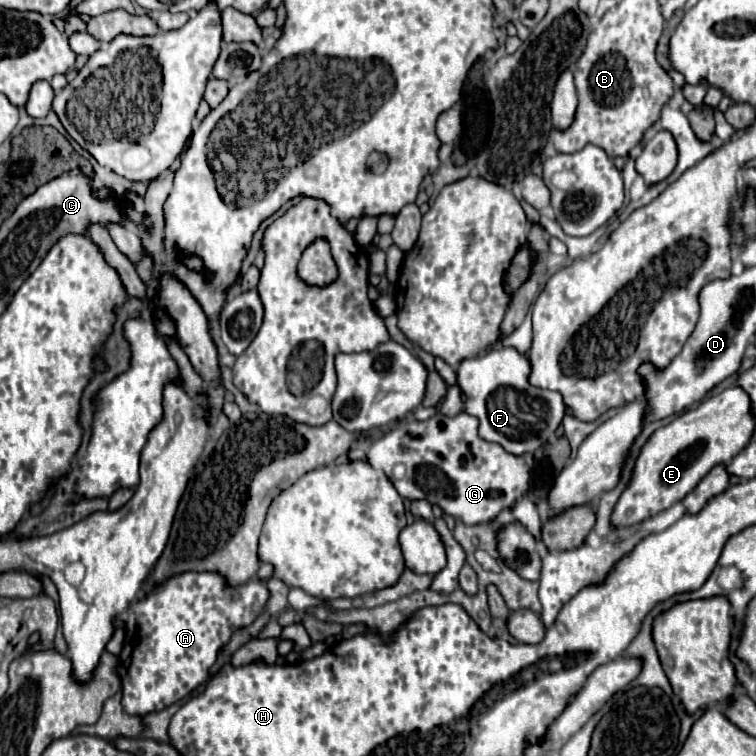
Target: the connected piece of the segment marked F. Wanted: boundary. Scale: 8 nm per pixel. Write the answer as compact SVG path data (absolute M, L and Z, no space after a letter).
M513 347L491 349L485 355L463 359L457 367L457 385L465 395L465 413L479 419L479 435L499 443L505 451L523 455L533 453L555 437L565 405L559 393L529 385L529 361Z

